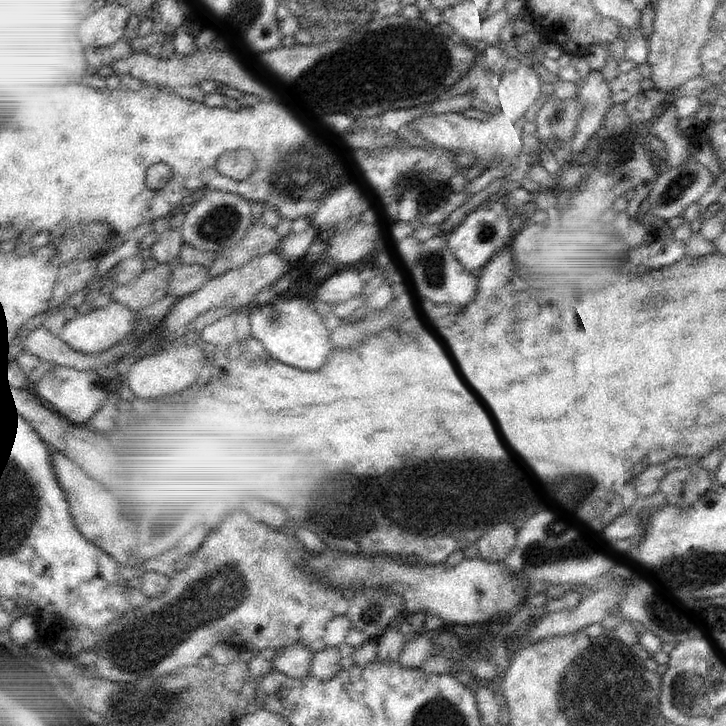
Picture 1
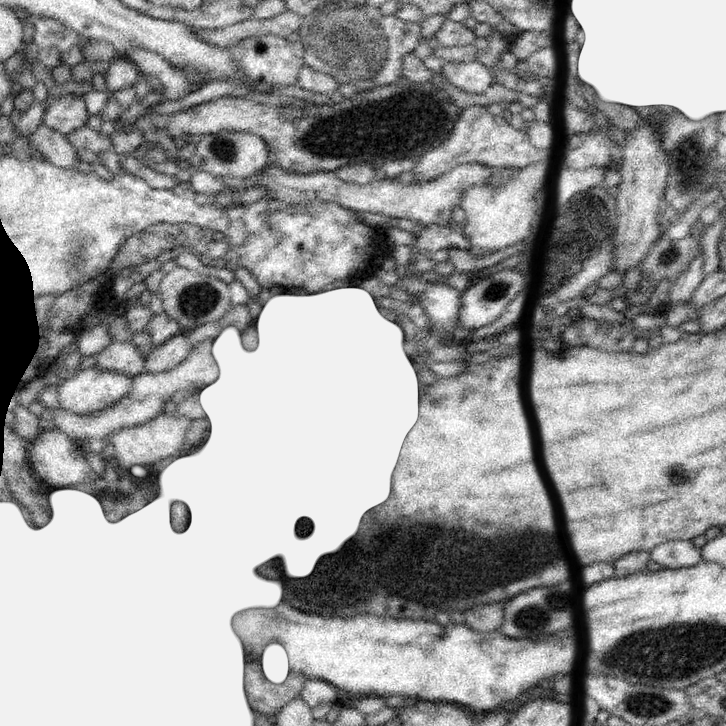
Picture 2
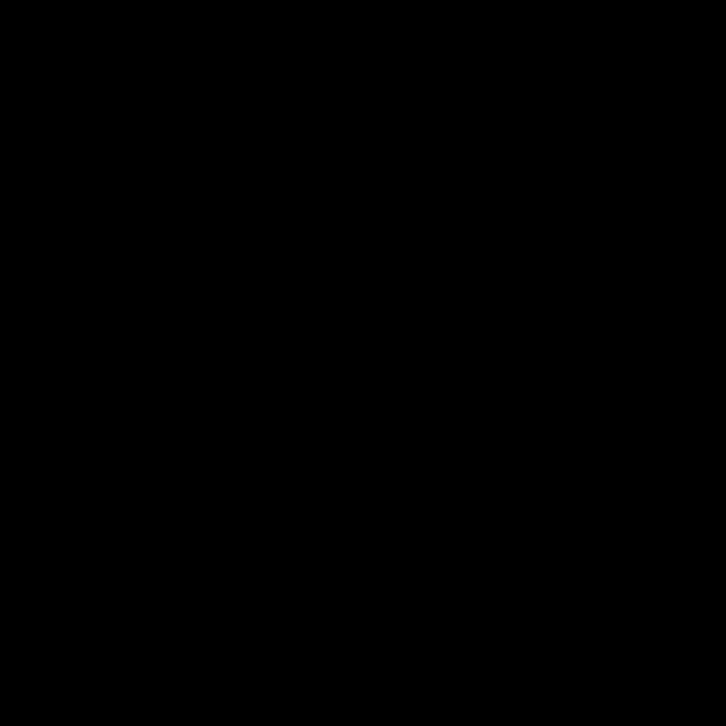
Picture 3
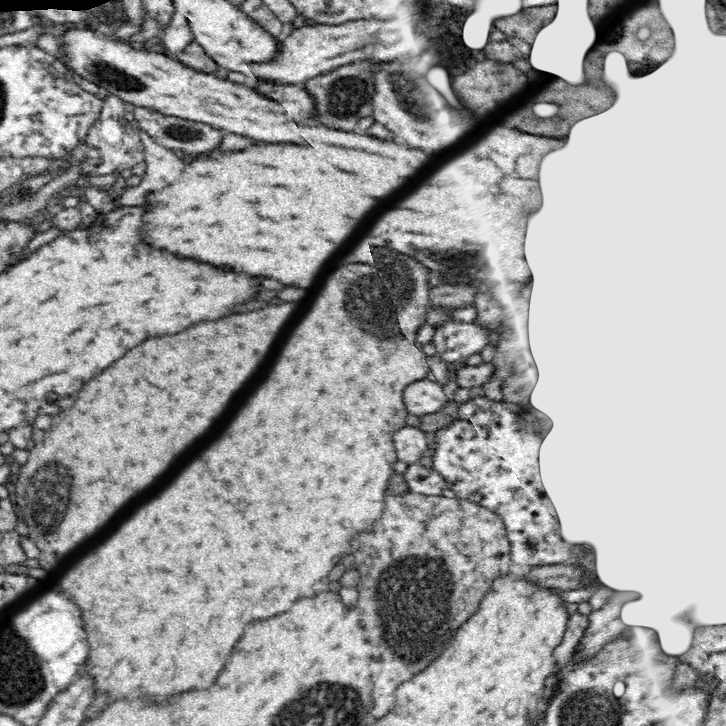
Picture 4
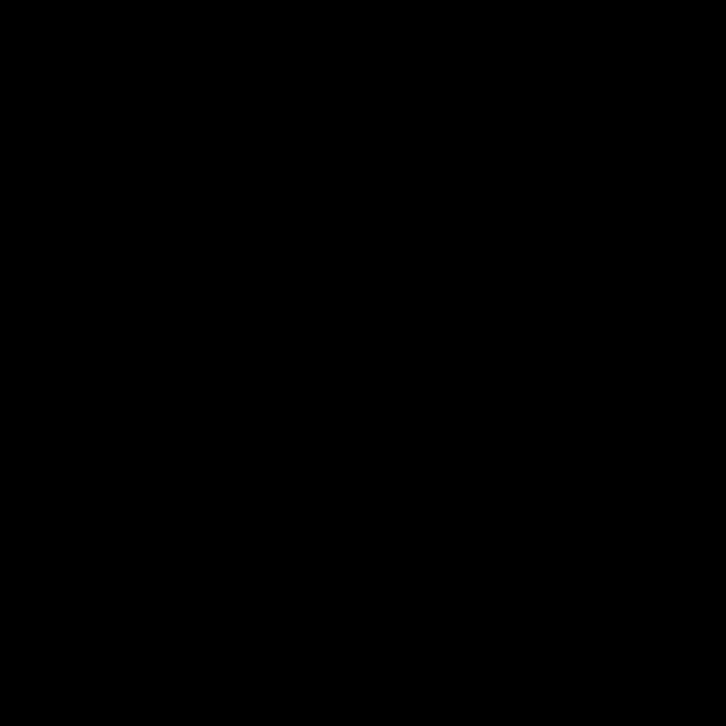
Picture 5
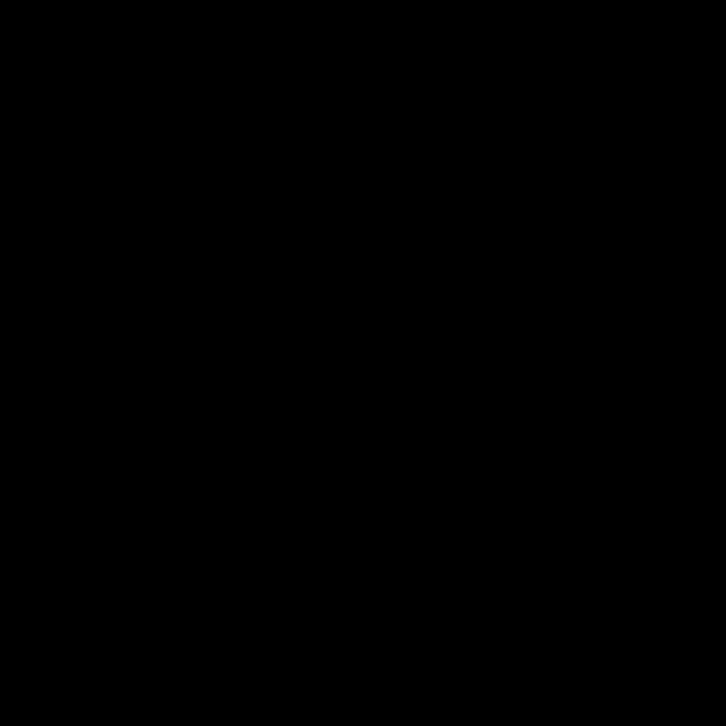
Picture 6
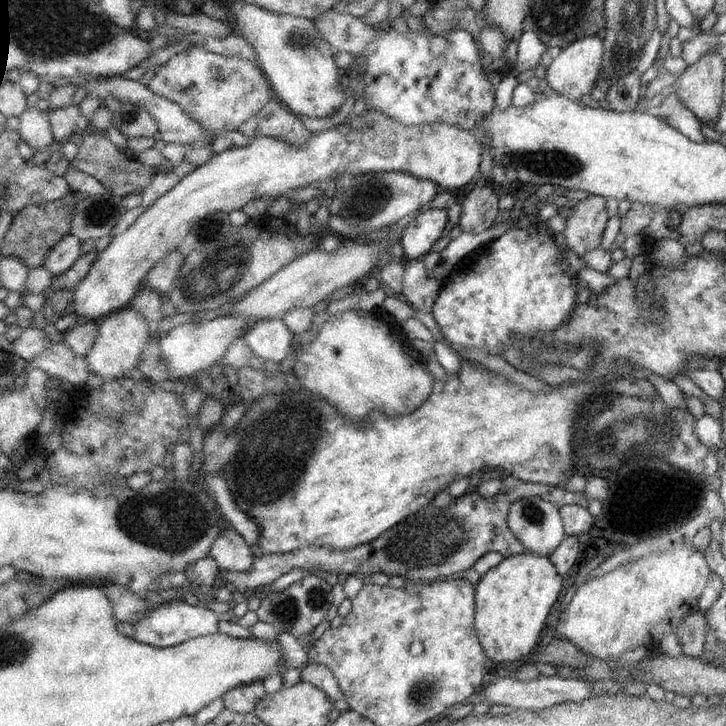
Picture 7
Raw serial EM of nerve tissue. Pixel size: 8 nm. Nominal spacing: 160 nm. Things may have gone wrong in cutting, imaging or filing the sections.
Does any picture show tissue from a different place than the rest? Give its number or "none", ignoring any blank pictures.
4

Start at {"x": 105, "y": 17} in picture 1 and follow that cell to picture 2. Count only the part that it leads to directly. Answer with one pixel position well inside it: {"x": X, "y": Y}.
{"x": 66, "y": 114}

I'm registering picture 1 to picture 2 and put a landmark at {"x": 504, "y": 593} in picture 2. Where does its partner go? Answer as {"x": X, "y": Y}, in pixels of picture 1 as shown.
{"x": 517, "y": 517}

